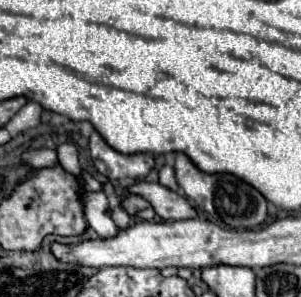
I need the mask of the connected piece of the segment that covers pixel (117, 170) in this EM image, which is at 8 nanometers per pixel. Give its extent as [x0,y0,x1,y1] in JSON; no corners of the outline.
[89,131,153,181]

